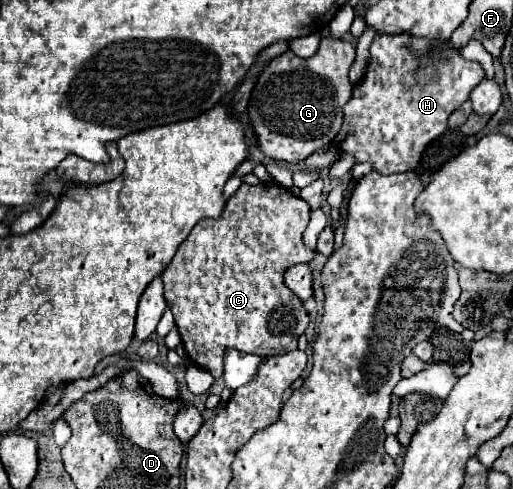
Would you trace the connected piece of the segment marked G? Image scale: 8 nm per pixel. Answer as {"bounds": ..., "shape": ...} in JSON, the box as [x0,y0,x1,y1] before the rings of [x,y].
{"bounds":[249,36,355,164],"shape":[[[333,36],[323,38],[317,54],[311,58],[299,58],[287,50],[271,60],[259,74],[249,102],[249,118],[265,156],[297,164],[333,142],[341,130],[343,106],[351,98],[353,86],[349,84],[347,72],[353,60],[355,46]]]}

